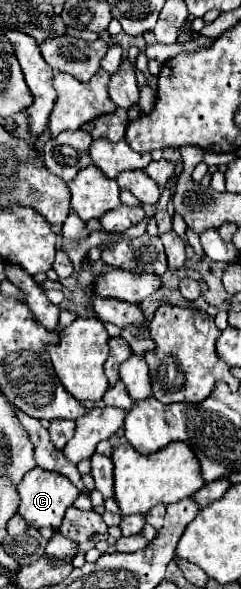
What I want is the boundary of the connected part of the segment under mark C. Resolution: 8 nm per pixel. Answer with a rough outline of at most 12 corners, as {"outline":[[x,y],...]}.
{"outline":[[36,467],[18,485],[18,515],[58,529],[78,491]]}

